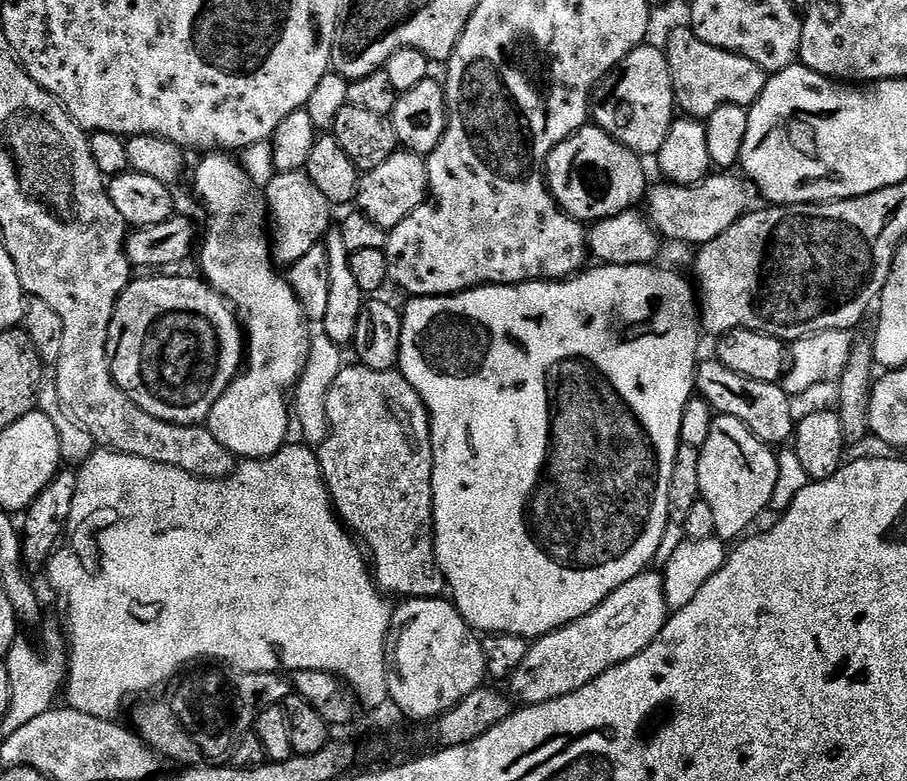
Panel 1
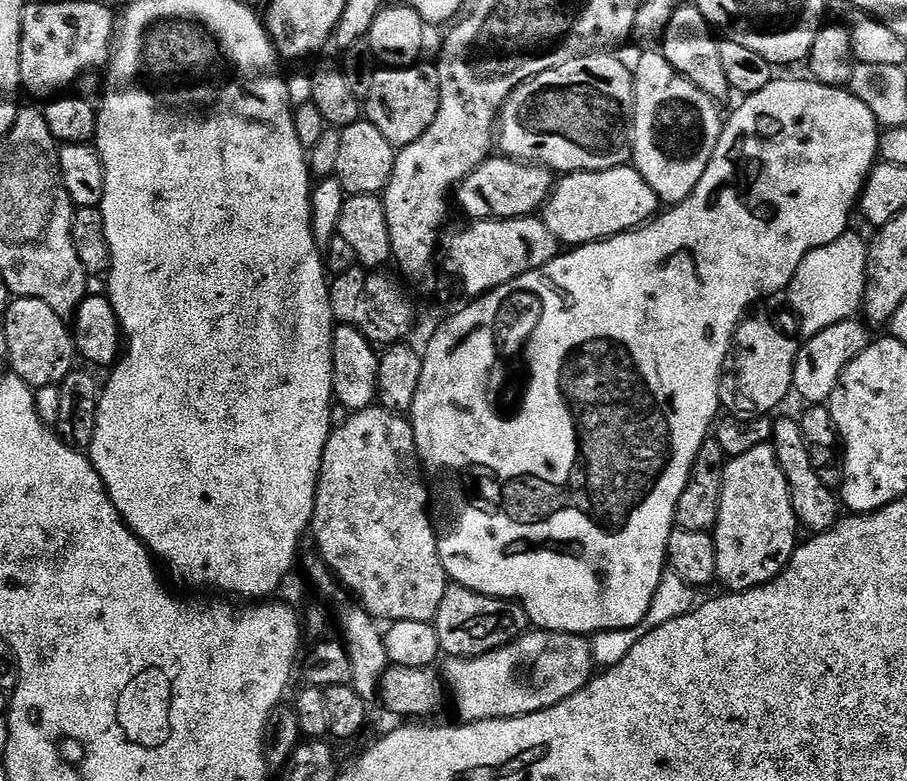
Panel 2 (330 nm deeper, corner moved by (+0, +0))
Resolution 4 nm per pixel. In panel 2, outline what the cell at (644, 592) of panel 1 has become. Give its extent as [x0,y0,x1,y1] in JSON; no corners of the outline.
[442,630,594,722]

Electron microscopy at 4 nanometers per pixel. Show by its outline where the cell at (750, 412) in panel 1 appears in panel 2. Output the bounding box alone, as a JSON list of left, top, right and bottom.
[770,416,842,534]

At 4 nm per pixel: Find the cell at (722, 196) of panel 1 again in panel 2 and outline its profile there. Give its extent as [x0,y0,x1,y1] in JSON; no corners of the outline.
[542,166,662,246]

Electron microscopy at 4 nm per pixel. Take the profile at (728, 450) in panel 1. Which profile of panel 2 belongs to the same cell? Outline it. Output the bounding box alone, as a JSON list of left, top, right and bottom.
[714,443,798,592]

